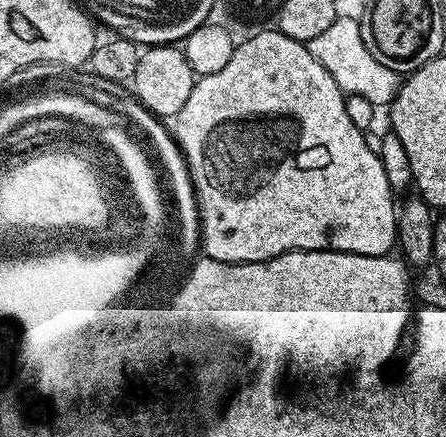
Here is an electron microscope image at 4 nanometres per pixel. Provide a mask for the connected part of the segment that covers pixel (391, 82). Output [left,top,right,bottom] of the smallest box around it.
[308,16,403,106]

